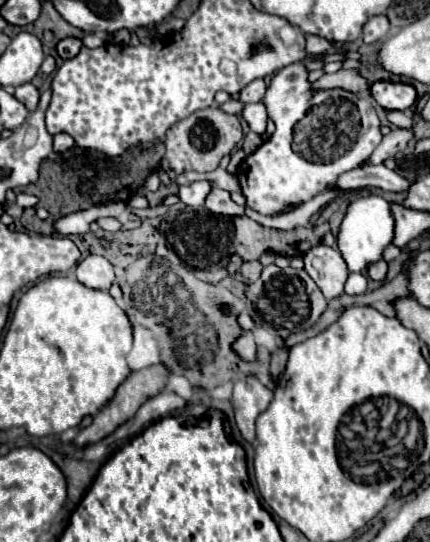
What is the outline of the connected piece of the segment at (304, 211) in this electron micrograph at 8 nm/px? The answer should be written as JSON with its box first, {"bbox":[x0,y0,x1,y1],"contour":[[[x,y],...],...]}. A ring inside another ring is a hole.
{"bbox":[245,189,339,229],"contour":[[[325,189],[308,202],[303,203],[295,210],[287,213],[287,215],[279,215],[279,217],[263,217],[263,215],[259,215],[257,211],[253,211],[253,209],[249,209],[249,207],[245,209],[245,213],[247,213],[251,219],[255,219],[257,223],[267,225],[267,227],[293,229],[293,227],[307,226],[312,216],[333,200],[338,193],[339,192],[335,190]]]}

